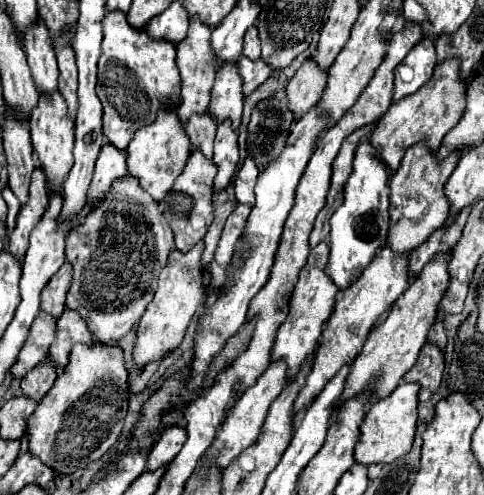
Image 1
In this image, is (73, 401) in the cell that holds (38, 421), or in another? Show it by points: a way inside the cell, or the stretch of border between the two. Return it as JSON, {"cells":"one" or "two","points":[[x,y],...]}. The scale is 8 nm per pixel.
{"cells":"one","points":[[55,406]]}

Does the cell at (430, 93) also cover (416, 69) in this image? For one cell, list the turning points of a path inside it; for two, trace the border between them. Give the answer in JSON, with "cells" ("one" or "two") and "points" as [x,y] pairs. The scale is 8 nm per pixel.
{"cells":"two","points":[[393,102],[398,102],[425,86],[432,78],[436,65]]}

